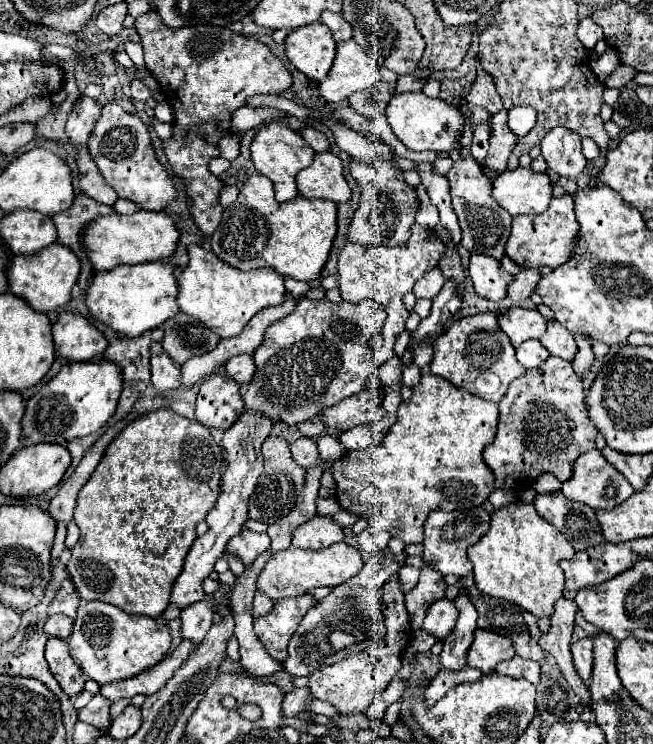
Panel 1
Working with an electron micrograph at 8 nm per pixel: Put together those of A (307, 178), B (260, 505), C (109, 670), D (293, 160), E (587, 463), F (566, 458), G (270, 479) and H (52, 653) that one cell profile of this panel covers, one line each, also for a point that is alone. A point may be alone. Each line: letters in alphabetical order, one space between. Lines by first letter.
A
B G
C
D
E
F
H

